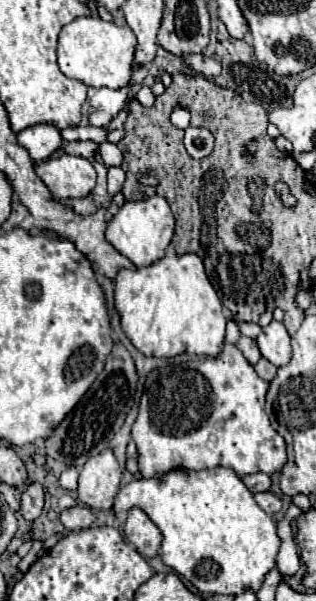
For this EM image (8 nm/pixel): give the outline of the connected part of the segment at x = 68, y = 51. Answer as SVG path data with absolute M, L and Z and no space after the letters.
M82 16L66 24L58 36L58 66L64 76L92 88L122 88L132 76L136 36L128 26L106 22L100 16Z

